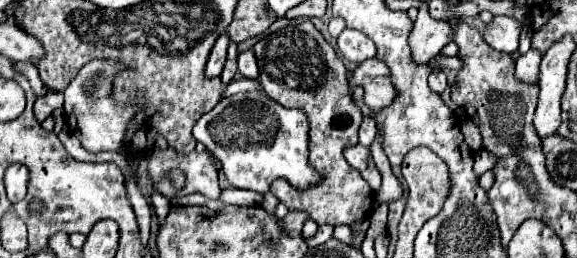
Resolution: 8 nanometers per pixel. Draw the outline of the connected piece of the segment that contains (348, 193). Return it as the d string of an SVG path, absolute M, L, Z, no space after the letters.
M309 22L289 24L267 36L263 36L253 52L259 64L259 82L263 90L281 106L301 108L309 118L311 136L311 164L323 174L323 186L315 186L299 194L299 190L287 186L281 178L271 184L271 192L293 212L307 212L317 226L351 224L363 218L373 206L373 192L361 174L347 164L343 148L357 144L357 130L363 114L353 102L351 86L347 82L347 68L335 54L333 46L321 36L321 32Z

